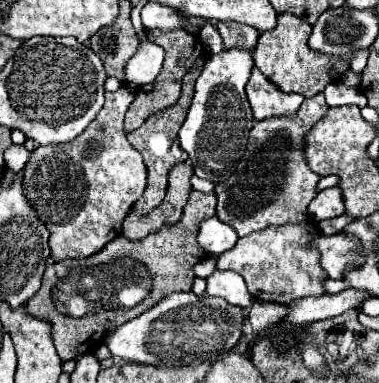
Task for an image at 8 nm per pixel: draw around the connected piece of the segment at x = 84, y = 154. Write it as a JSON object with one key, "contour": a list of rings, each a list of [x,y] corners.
{"contour":[[[123,85],[115,93],[105,93],[103,109],[95,117],[95,121],[91,121],[91,125],[79,137],[75,137],[75,141],[37,147],[23,169],[23,193],[35,209],[39,221],[43,221],[43,225],[51,233],[49,249],[53,261],[89,257],[101,251],[109,241],[119,237],[123,219],[147,187],[147,167],[143,163],[143,157],[135,147],[129,145],[123,131],[123,117],[133,97],[135,93],[127,85]]]}

